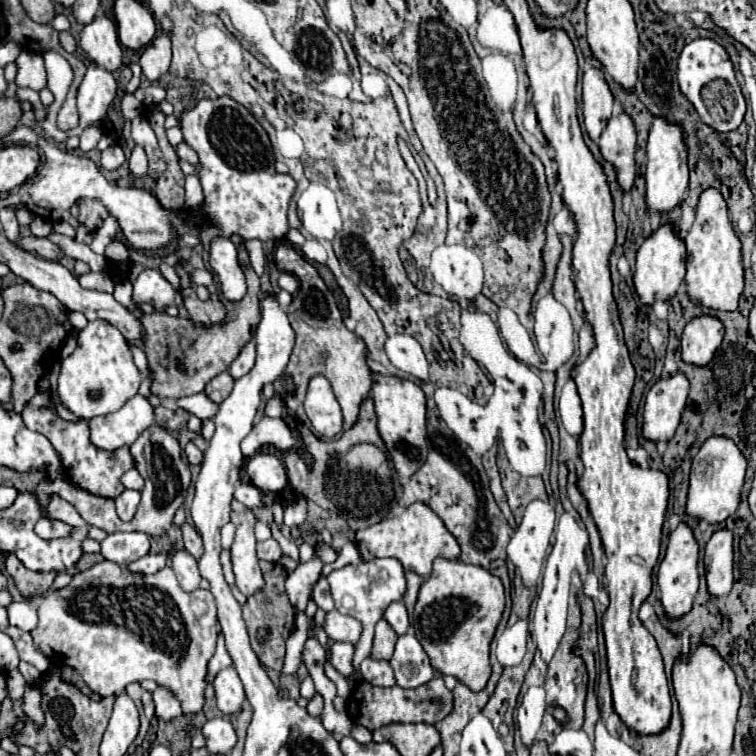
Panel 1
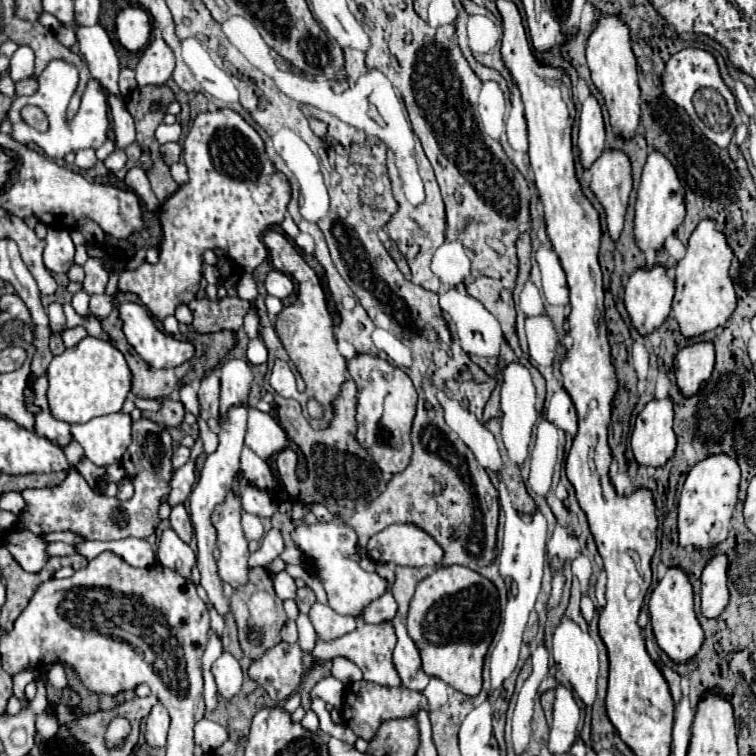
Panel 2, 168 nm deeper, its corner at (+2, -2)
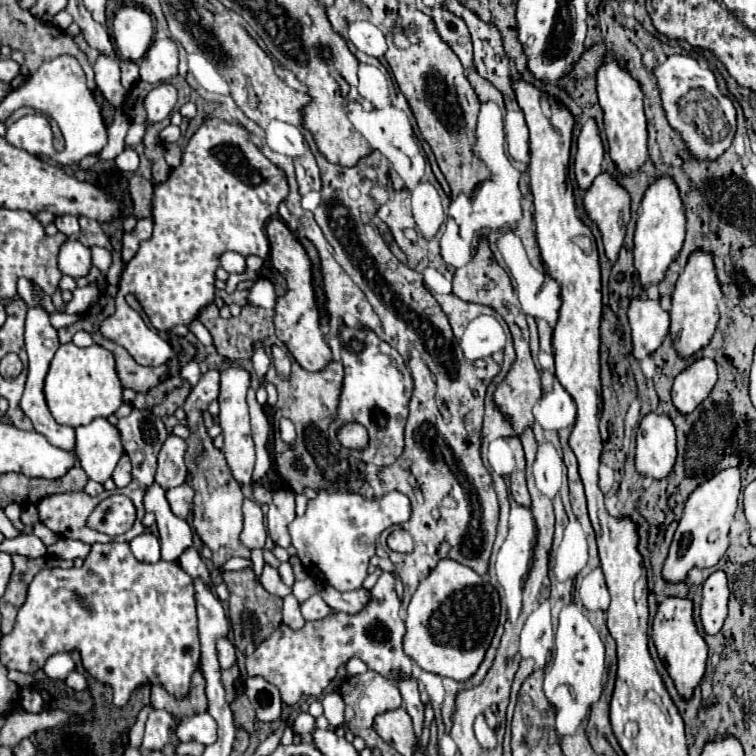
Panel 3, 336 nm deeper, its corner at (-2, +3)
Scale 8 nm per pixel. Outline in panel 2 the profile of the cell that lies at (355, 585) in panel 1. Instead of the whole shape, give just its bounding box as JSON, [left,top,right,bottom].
[291,515,387,617]

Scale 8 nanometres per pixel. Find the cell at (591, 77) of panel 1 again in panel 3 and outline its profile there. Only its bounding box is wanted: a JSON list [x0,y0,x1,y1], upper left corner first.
[575,118,605,190]

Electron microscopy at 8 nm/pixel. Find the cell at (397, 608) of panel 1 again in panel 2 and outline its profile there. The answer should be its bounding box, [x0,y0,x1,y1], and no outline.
[361,591,397,623]

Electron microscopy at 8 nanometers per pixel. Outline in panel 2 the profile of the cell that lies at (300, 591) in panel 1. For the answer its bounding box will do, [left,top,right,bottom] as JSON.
[273,571,297,599]

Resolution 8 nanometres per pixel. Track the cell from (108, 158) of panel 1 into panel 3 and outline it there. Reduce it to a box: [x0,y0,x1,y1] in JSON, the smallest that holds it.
[115,148,139,172]

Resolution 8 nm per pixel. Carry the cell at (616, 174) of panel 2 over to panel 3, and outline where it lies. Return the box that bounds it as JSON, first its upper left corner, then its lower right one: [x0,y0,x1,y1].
[583,172,629,262]

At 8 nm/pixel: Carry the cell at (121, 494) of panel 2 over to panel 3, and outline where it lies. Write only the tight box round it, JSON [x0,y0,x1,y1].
[113,456,131,488]

